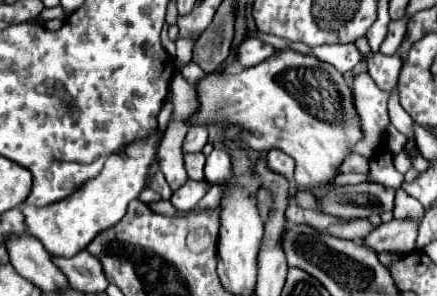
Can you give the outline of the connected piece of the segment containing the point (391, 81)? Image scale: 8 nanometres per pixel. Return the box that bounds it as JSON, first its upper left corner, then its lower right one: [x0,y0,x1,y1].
[367,53,402,91]

